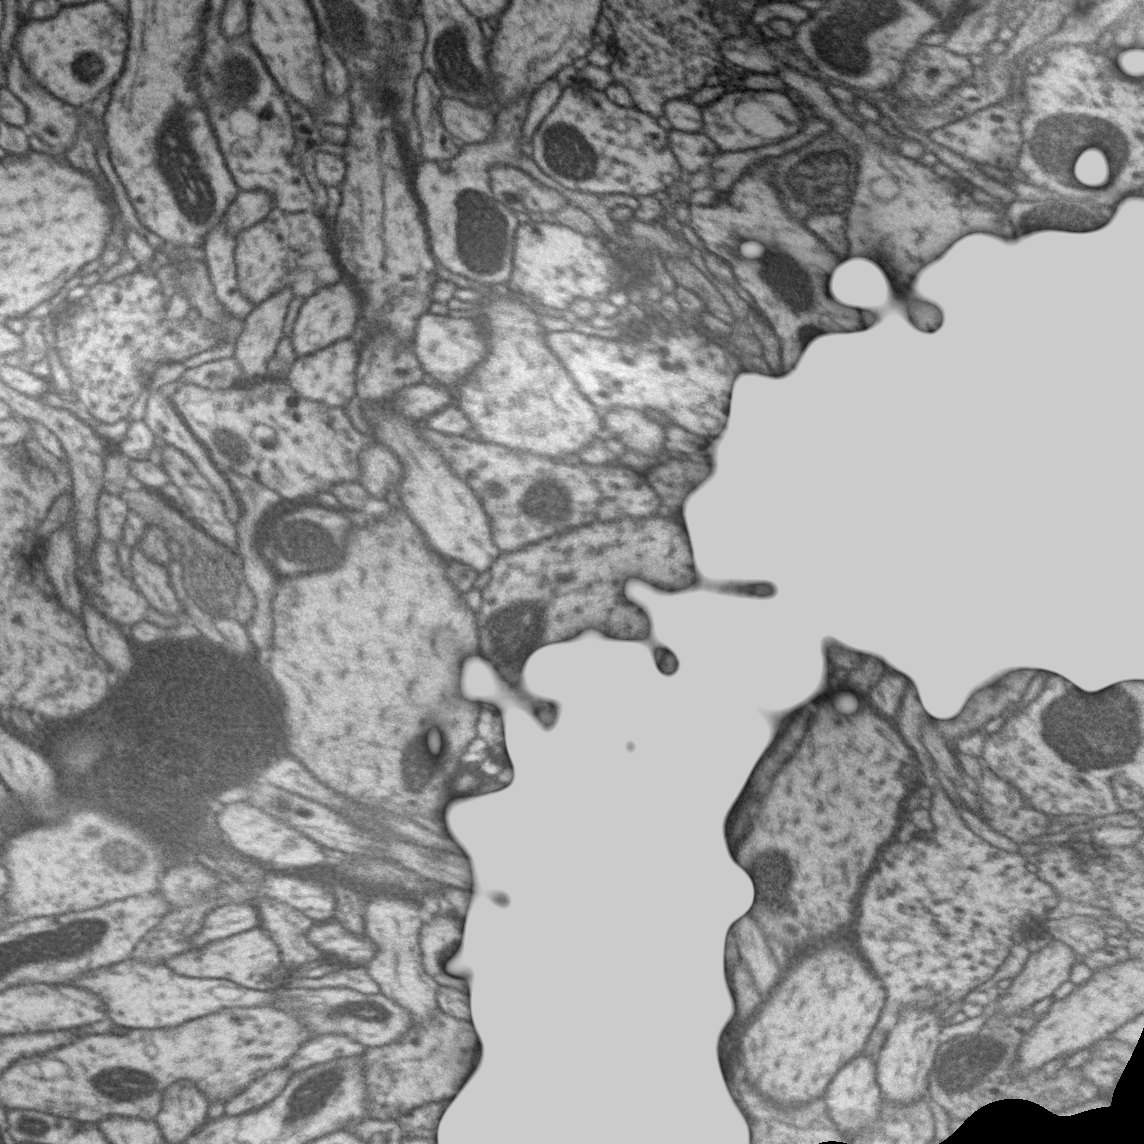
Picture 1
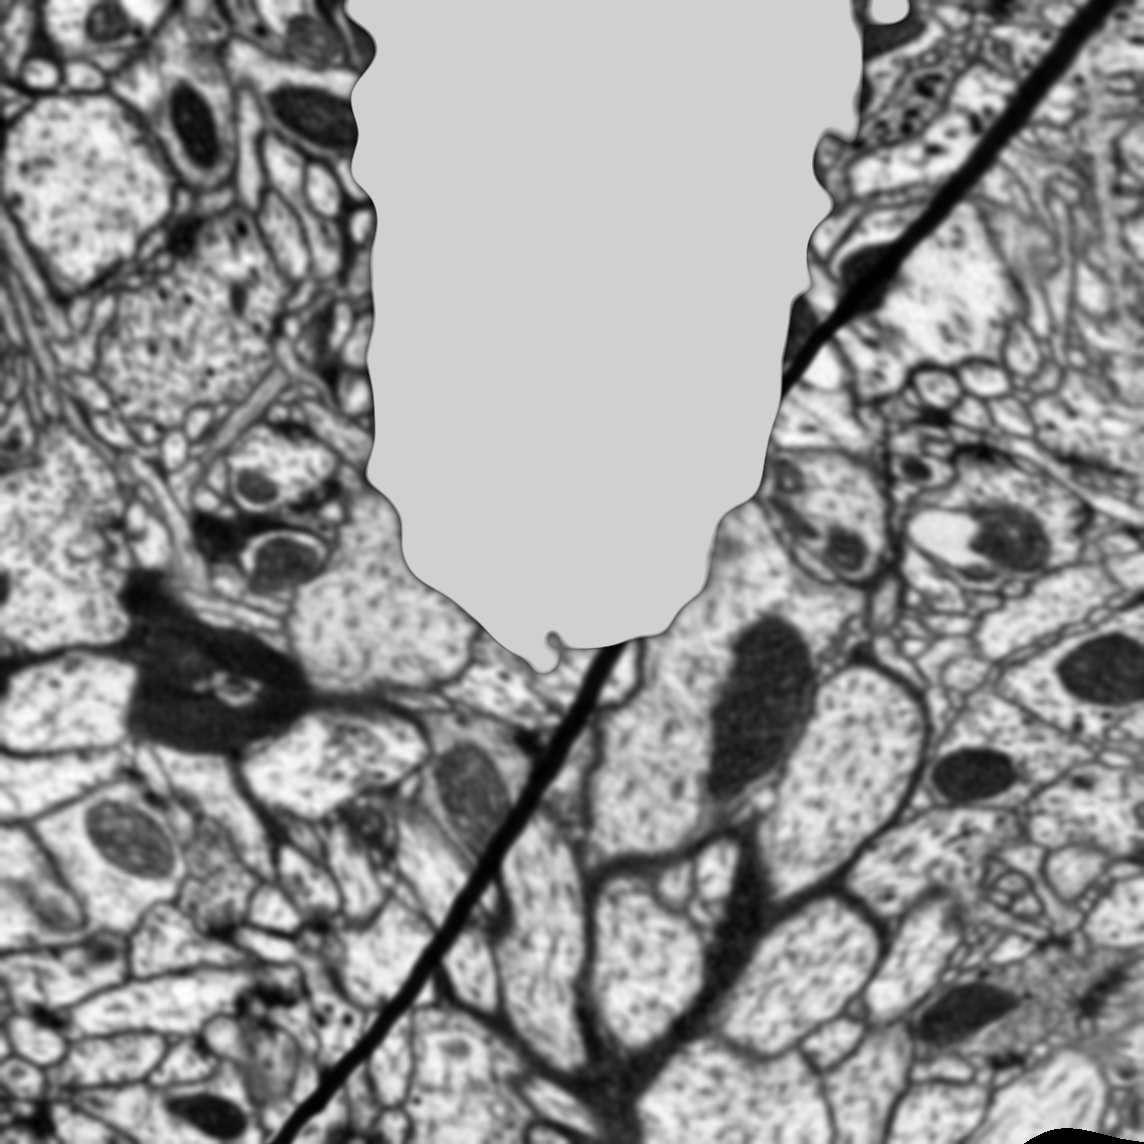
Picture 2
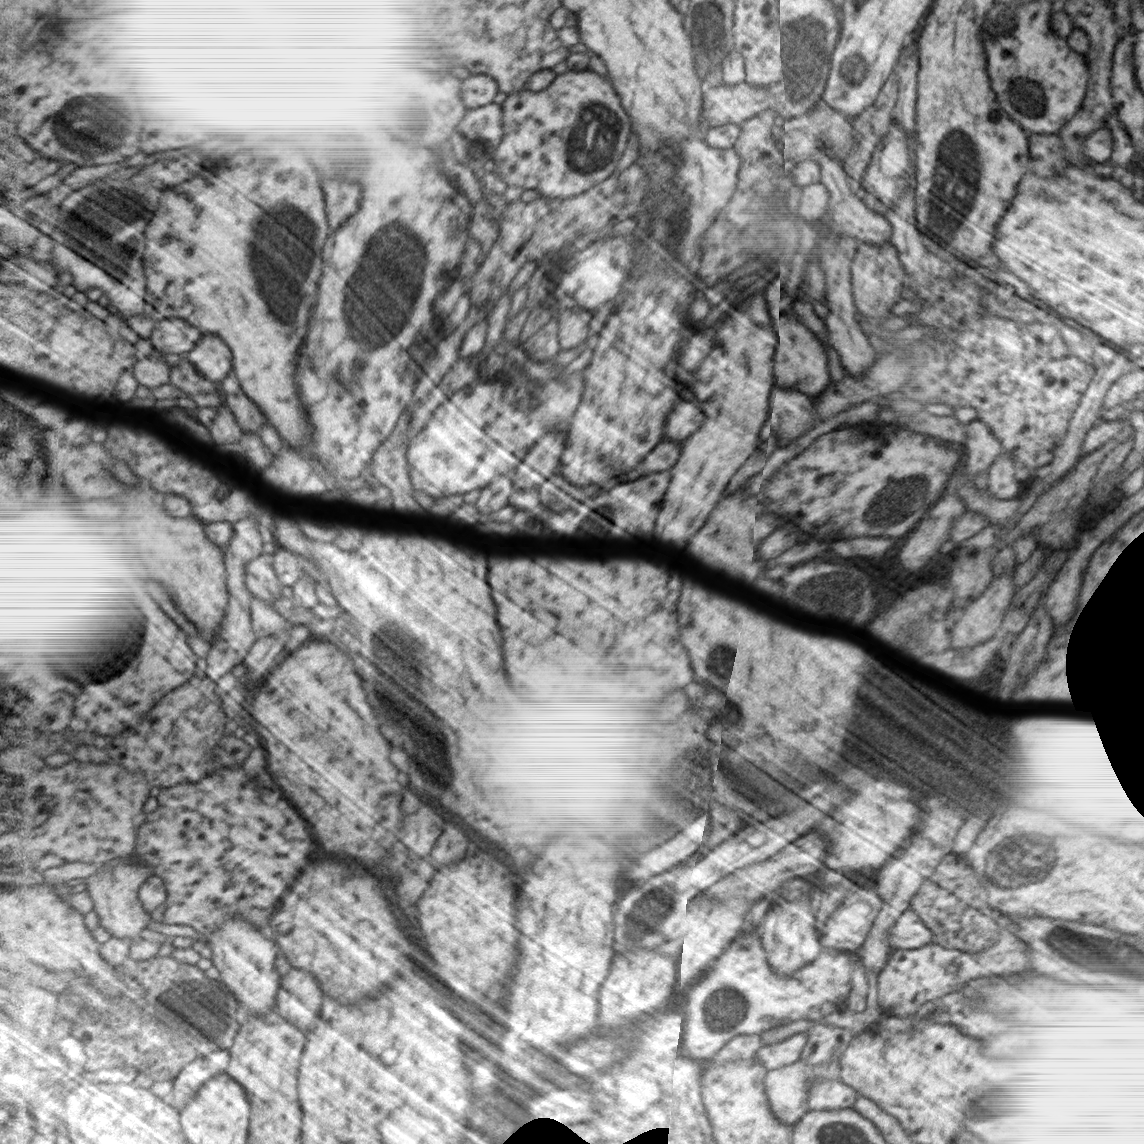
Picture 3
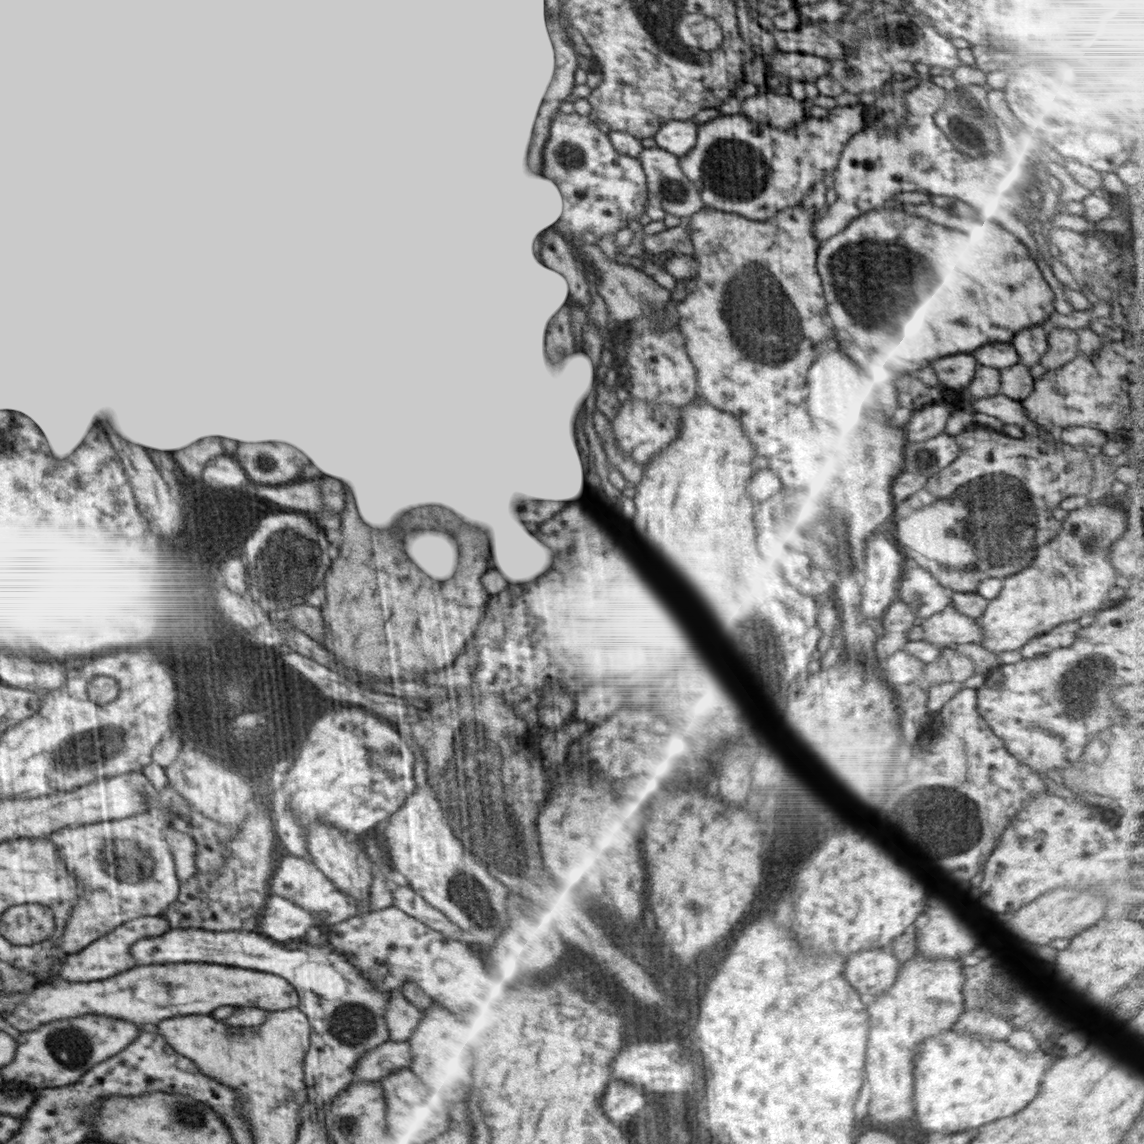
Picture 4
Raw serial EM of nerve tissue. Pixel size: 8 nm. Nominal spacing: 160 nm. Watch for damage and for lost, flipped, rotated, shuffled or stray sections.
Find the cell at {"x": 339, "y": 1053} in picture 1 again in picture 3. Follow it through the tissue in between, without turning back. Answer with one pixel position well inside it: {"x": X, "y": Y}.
{"x": 833, "y": 1095}

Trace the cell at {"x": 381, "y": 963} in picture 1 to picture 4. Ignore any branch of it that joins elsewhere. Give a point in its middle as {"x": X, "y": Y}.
{"x": 348, "y": 865}

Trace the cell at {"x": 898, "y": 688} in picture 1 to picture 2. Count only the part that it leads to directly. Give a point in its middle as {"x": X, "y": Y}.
{"x": 944, "y": 649}

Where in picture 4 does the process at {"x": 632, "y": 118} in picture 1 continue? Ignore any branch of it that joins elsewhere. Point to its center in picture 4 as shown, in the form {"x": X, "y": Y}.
{"x": 589, "y": 188}

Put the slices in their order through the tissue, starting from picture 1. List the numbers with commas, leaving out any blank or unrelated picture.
1, 3, 2, 4

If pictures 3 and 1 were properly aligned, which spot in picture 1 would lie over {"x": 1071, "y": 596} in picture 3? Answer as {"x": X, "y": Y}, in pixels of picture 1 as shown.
{"x": 60, "y": 544}

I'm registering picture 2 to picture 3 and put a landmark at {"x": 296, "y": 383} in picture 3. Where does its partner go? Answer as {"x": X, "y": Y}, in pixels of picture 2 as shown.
{"x": 828, "y": 376}

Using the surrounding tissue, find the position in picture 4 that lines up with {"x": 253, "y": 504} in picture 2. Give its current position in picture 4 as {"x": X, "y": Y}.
{"x": 263, "y": 481}

